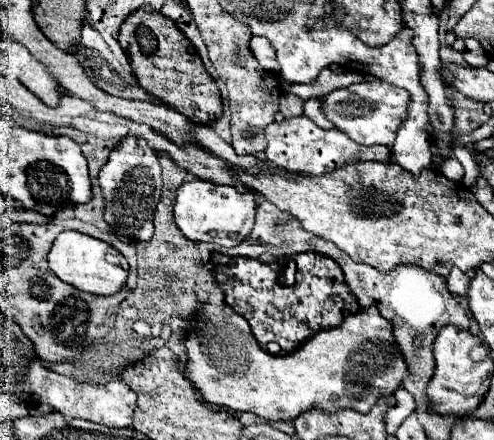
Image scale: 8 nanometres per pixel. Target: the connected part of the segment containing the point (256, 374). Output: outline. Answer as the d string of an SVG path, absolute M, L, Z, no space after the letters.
M202 304L192 318L192 326L184 338L184 348L188 354L184 374L204 402L236 412L254 412L256 416L266 420L294 420L308 408L322 408L326 412L352 408L368 412L380 396L392 396L400 382L408 376L406 362L402 360L400 350L392 338L390 322L384 320L374 306L344 318L338 328L320 330L320 334L314 334L298 350L286 356L274 356L258 346L256 338L252 336L250 324L230 306L220 308Z

